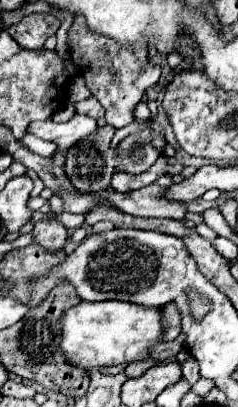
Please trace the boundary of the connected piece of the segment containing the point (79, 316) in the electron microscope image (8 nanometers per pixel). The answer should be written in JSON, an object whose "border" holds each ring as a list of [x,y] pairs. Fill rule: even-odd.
{"border":[[[120,300],[78,302],[60,318],[60,352],[70,364],[84,370],[142,360],[144,356],[148,356],[150,346],[162,342],[164,330],[161,318],[162,310],[159,308],[140,308],[138,304],[128,304]]]}

